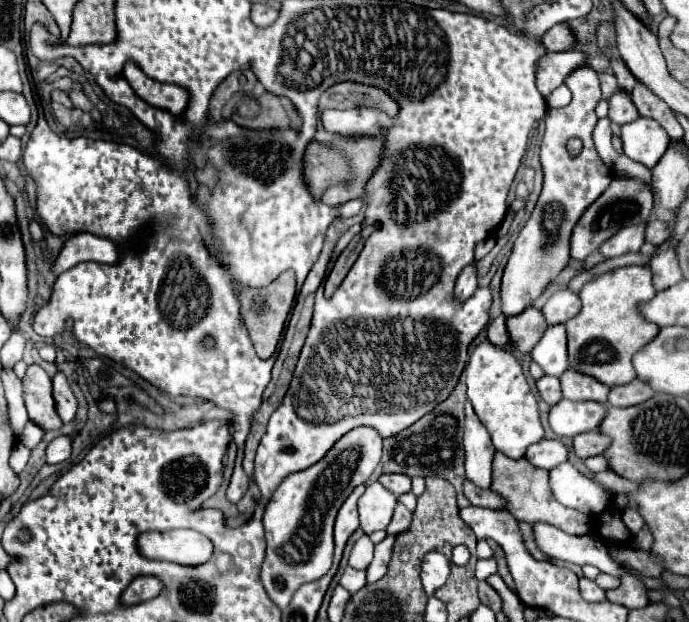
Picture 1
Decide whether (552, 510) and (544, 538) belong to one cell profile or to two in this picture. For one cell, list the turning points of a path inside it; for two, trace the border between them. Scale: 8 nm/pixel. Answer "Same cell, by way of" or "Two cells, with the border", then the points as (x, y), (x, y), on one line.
Two cells, with the border (532, 525), (534, 521), (541, 521), (556, 526), (557, 528), (560, 528), (564, 533), (570, 534), (571, 536), (582, 536), (593, 532)

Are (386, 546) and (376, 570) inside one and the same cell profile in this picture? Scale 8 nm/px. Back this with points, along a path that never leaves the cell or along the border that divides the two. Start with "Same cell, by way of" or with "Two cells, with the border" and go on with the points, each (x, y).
Same cell, by way of (376, 569)

